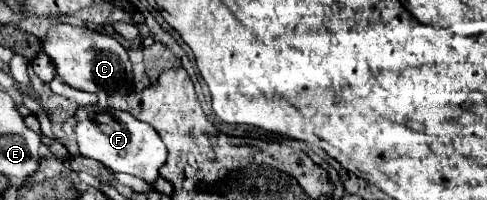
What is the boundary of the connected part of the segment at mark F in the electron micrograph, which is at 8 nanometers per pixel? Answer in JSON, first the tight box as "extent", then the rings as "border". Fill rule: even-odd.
{"extent":[75,106,167,182],"border":[[[79,106],[75,110],[75,134],[81,156],[103,162],[109,170],[127,172],[153,182],[159,176],[159,168],[167,160],[167,148],[159,134],[145,122],[133,118],[121,110],[101,110],[99,106]]]}

